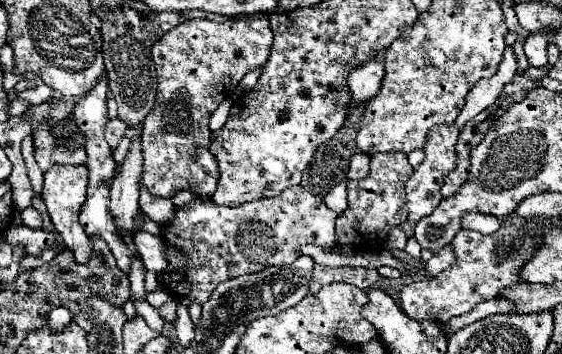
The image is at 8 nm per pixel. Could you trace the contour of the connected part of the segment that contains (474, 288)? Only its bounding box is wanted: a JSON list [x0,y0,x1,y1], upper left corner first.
[401,224,539,322]

